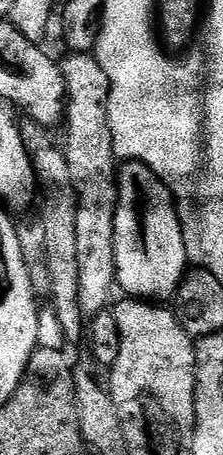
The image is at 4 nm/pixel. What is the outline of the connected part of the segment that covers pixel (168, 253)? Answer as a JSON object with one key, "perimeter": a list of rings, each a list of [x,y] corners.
{"perimeter":[[[126,162],[118,172],[118,207],[116,208],[116,276],[123,295],[143,300],[167,300],[177,295],[188,273],[188,259],[182,221],[174,194],[148,168],[139,162]]]}

